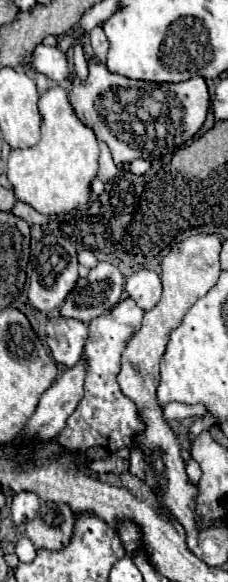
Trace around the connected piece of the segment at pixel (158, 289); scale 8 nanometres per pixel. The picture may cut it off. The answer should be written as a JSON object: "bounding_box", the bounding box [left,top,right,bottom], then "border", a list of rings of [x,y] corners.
{"bounding_box":[126,270,162,310],"border":[[[138,270],[126,278],[126,292],[142,310],[150,310],[162,296],[162,280],[152,270]]]}

